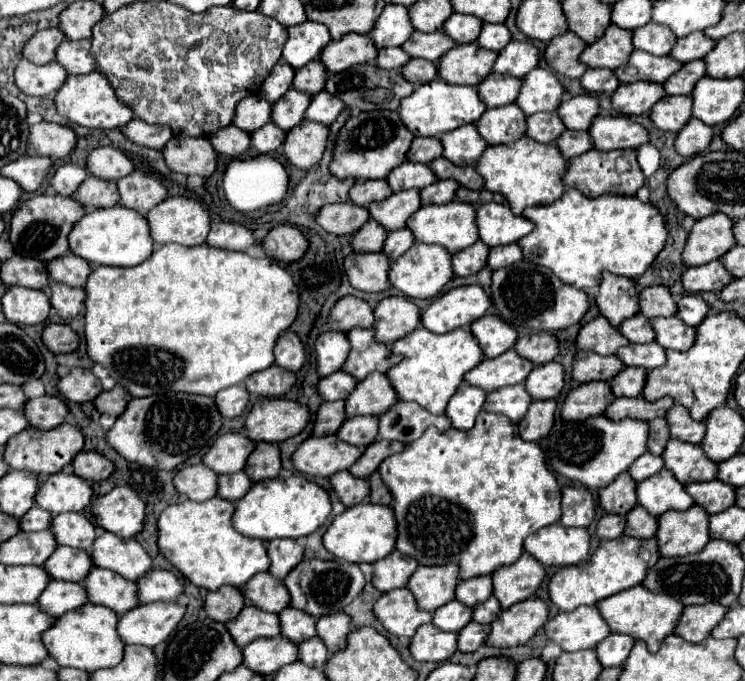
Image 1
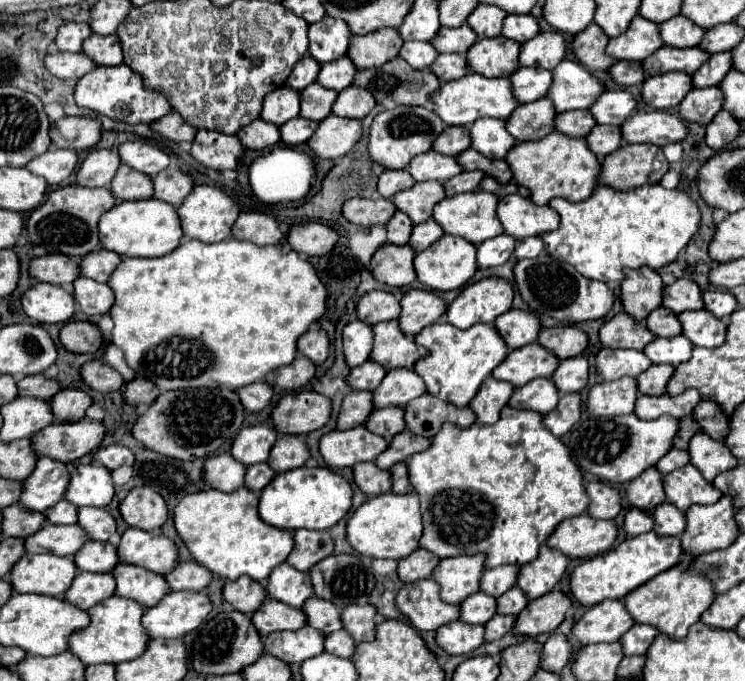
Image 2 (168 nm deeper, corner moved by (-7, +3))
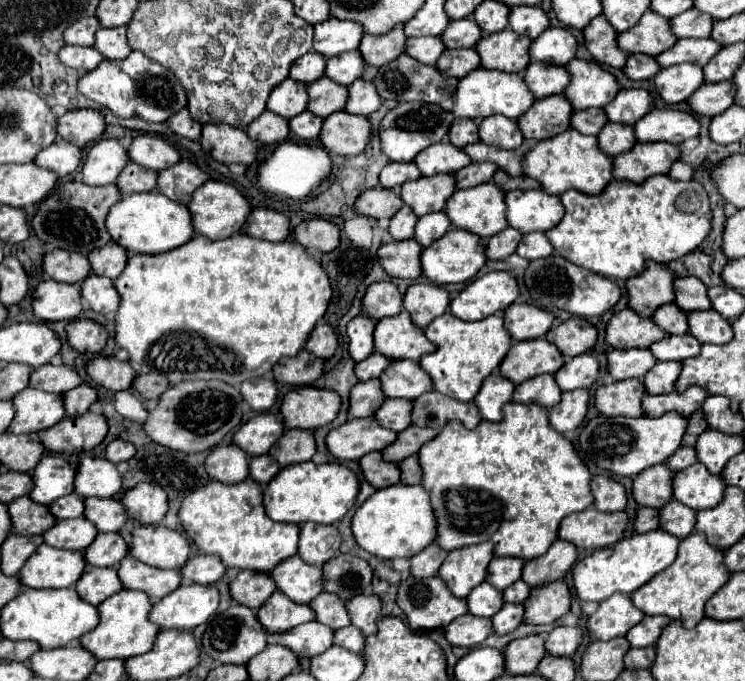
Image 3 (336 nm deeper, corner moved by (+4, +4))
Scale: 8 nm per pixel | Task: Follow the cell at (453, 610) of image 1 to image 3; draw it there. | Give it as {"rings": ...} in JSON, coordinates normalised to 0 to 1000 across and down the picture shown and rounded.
{"rings":[[[652,855],[634,863],[634,869],[626,875],[626,884],[628,884],[628,899],[636,902],[636,905],[647,905],[647,907],[663,905],[677,887],[674,884],[674,869],[660,863]]]}

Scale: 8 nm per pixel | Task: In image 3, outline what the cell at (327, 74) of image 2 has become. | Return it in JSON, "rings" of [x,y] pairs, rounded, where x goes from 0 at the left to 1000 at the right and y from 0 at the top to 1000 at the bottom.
{"rings":[[[475,73],[475,76],[462,76],[456,82],[440,85],[435,112],[448,117],[451,123],[467,126],[486,109],[486,103],[489,103],[489,88],[486,88],[483,76]]]}

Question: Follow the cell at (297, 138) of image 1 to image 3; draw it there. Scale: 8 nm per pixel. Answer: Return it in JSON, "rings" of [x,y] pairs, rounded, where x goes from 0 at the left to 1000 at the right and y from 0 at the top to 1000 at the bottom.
{"rings":[[[448,164],[435,173],[427,206],[443,226],[478,229],[497,206],[497,179],[491,170]]]}

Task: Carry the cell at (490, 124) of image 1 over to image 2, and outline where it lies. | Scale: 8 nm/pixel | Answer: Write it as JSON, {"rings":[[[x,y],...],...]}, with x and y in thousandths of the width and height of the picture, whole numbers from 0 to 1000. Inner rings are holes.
{"rings":[[[729,142],[715,151],[697,154],[681,175],[681,189],[694,207],[718,207],[745,192],[745,172],[745,157],[734,148],[734,142]],[[705,186],[713,186],[713,195],[702,195]]]}

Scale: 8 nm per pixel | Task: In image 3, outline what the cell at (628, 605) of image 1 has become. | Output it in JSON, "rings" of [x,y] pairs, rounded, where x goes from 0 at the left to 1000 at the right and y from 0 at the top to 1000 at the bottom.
{"rings":[[[929,781],[913,796],[913,811],[907,828],[897,840],[886,840],[881,852],[872,852],[846,875],[848,887],[870,905],[897,905],[899,910],[913,910],[918,922],[932,922],[945,907],[948,881],[977,852],[977,837],[969,828],[969,808],[956,805],[940,781]]]}

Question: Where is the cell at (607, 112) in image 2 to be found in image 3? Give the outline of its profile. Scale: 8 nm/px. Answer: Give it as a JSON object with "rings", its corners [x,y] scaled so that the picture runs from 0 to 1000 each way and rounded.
{"rings":[[[832,132],[827,144],[811,156],[811,167],[819,179],[851,182],[867,164],[875,162],[875,141],[867,132]]]}

